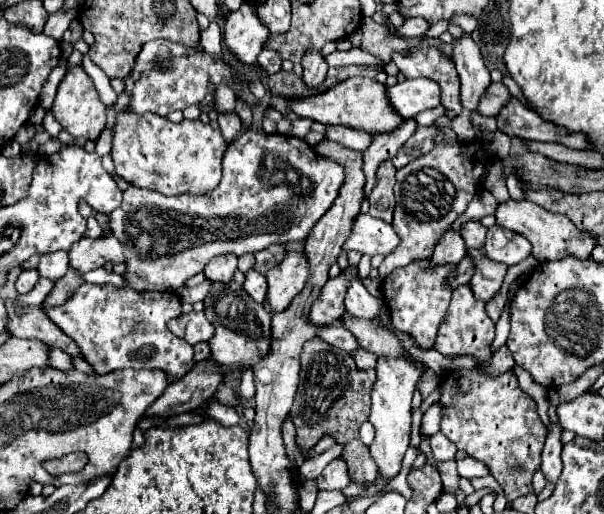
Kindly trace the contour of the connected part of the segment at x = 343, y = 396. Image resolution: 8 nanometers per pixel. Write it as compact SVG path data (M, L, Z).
M309 339L301 353L301 383L291 407L291 417L297 427L297 445L301 453L311 449L329 431L337 443L345 445L343 459L349 463L351 481L373 483L377 467L369 455L369 447L359 437L359 427L369 419L369 395L375 383L375 371L363 371L355 365L349 353L339 351L323 339Z

